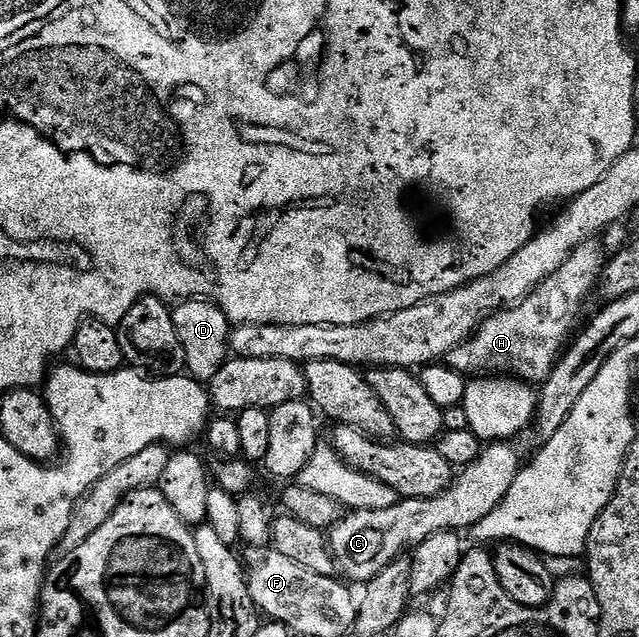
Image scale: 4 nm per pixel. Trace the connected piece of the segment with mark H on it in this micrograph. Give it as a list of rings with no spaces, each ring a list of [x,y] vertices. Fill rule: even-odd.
[[[598,241],[581,243],[531,295],[489,315],[466,342],[445,356],[446,366],[467,377],[505,375],[531,385],[545,383],[583,322],[582,310],[595,294],[607,258]]]

